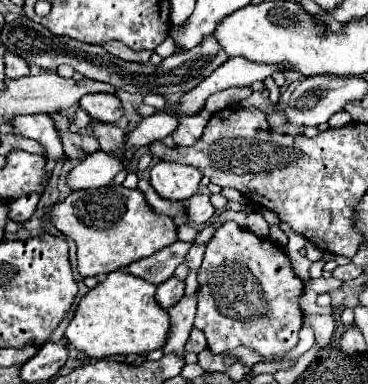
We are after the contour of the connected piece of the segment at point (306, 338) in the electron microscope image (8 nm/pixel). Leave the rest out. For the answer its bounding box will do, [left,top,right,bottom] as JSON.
[282,326,314,360]

